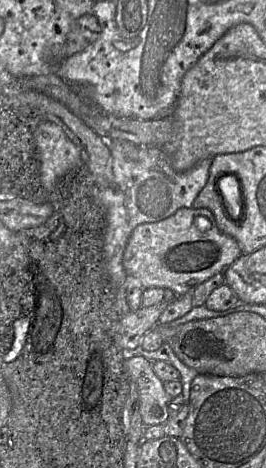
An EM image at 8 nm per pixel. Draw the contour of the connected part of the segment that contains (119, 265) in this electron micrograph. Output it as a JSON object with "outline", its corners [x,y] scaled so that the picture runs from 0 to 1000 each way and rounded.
{"outline":[[[410,299],[425,344],[429,397],[372,404],[368,423],[402,449],[406,483],[391,515],[391,549],[425,607],[451,615],[477,590],[462,543],[504,487],[650,459],[669,447],[722,442],[771,397],[797,338],[778,338],[703,365],[658,363],[617,312],[530,312],[474,299]]]}

